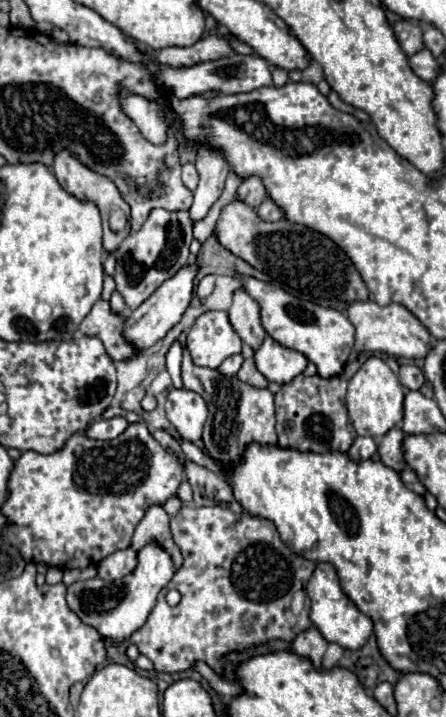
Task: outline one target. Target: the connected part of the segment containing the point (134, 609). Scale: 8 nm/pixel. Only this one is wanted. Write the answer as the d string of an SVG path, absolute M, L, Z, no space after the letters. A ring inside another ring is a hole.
M146 545L138 551L138 567L134 573L122 579L124 589L86 589L86 581L74 581L68 585L66 603L84 621L84 625L92 625L104 639L110 639L114 645L122 645L128 637L144 625L148 613L152 613L156 605L156 597L160 589L172 579L174 565L170 555L158 545Z

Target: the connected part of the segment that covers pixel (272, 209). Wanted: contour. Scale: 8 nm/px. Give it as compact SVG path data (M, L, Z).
M266 197L262 201L262 205L258 207L258 215L264 219L264 221L280 221L284 219L284 209L280 209L270 197Z

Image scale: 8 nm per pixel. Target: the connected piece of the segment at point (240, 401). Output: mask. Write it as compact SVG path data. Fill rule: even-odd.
M184 351L182 359L182 381L184 389L196 391L208 405L208 419L204 423L204 447L212 459L234 463L248 443L276 445L276 415L274 415L274 395L268 389L252 387L238 377L224 377L218 369L206 369L192 363L190 353Z

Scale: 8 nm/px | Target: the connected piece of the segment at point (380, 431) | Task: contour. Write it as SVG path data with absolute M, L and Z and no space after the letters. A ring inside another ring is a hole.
M368 357L356 371L356 375L348 381L348 393L344 403L358 435L382 439L384 433L388 433L402 421L404 387L400 385L397 374L392 373L392 369L386 365L384 359Z

